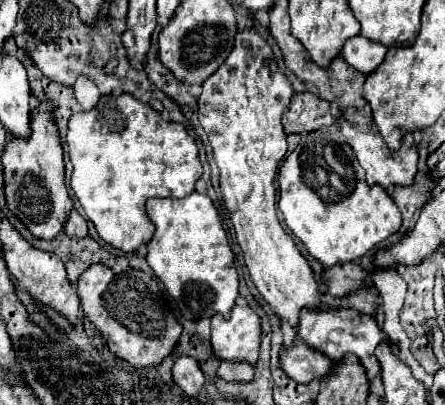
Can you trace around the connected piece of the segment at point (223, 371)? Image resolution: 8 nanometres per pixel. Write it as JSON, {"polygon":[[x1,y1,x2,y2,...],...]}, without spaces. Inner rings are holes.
{"polygon":[[222,361,217,370,217,377,225,381,251,381,254,377,254,368,246,362]]}

